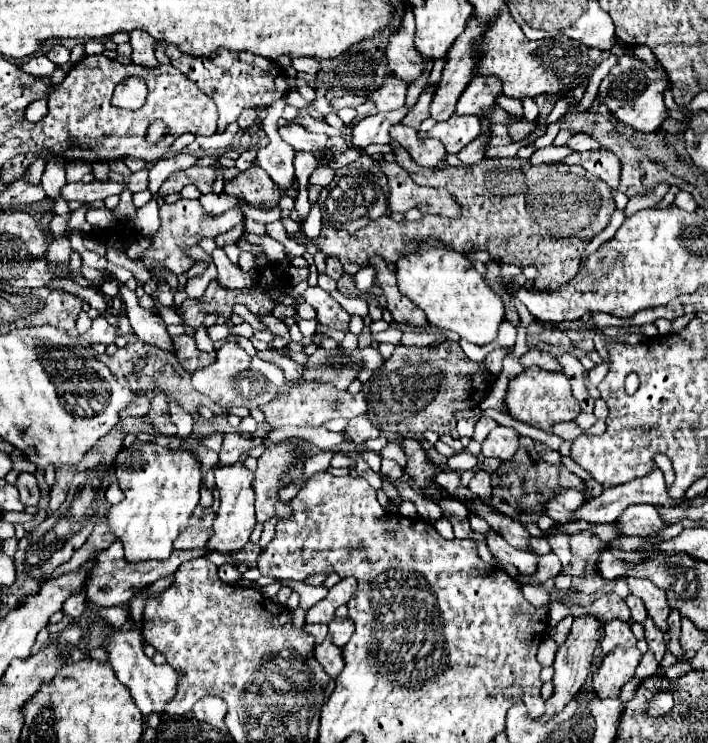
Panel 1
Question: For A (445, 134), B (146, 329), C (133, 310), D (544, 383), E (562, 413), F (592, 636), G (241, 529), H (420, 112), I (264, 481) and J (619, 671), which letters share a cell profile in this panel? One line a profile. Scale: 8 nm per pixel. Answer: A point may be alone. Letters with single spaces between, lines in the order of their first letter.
A
B C
D E
F
G
H
I
J

